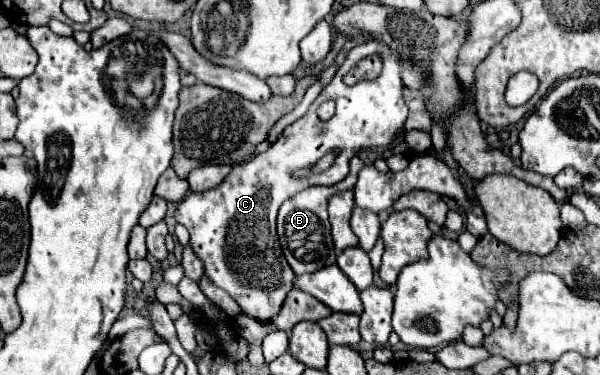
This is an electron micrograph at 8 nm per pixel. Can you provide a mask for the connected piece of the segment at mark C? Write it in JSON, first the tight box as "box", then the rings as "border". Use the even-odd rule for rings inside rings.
{"box":[175,40,409,320],"border":[[[377,40],[357,44],[337,70],[331,84],[325,86],[311,104],[309,112],[287,126],[267,152],[253,156],[243,164],[235,164],[219,186],[199,194],[187,194],[177,204],[175,220],[187,226],[195,254],[205,262],[205,274],[211,276],[211,280],[225,292],[229,292],[229,296],[239,302],[247,316],[255,320],[273,320],[283,306],[287,292],[291,290],[291,280],[295,280],[295,272],[291,272],[291,266],[287,264],[277,240],[275,218],[279,206],[307,186],[333,186],[347,178],[349,160],[363,148],[385,148],[393,144],[403,130],[407,114],[409,108],[403,98],[401,56]],[[371,54],[383,56],[381,76],[353,88],[345,86],[343,76],[353,70],[359,60]],[[327,100],[333,100],[337,110],[333,118],[323,122],[317,116],[317,108]],[[331,148],[341,148],[341,154],[329,170],[309,176],[295,176],[297,170],[315,166],[317,160]]]}

